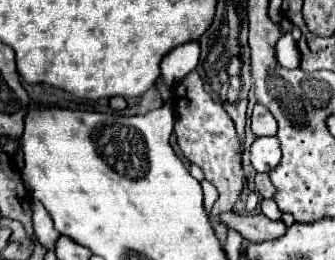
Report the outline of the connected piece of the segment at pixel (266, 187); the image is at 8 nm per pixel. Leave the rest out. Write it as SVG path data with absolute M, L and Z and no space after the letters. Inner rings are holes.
M258 173L254 181L256 181L256 191L262 197L272 197L274 195L274 185L272 185L272 181L270 181L270 177L266 173Z

